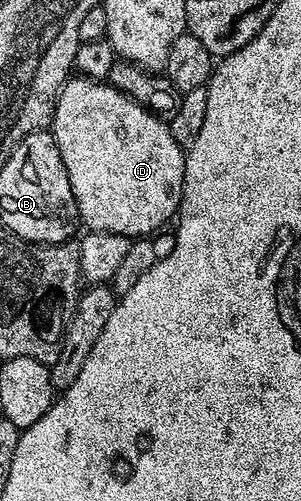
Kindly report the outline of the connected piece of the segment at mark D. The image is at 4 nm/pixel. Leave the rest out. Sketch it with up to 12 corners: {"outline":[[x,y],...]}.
{"outline":[[73,75],[50,132],[85,230],[144,239],[177,216],[185,150]]}

